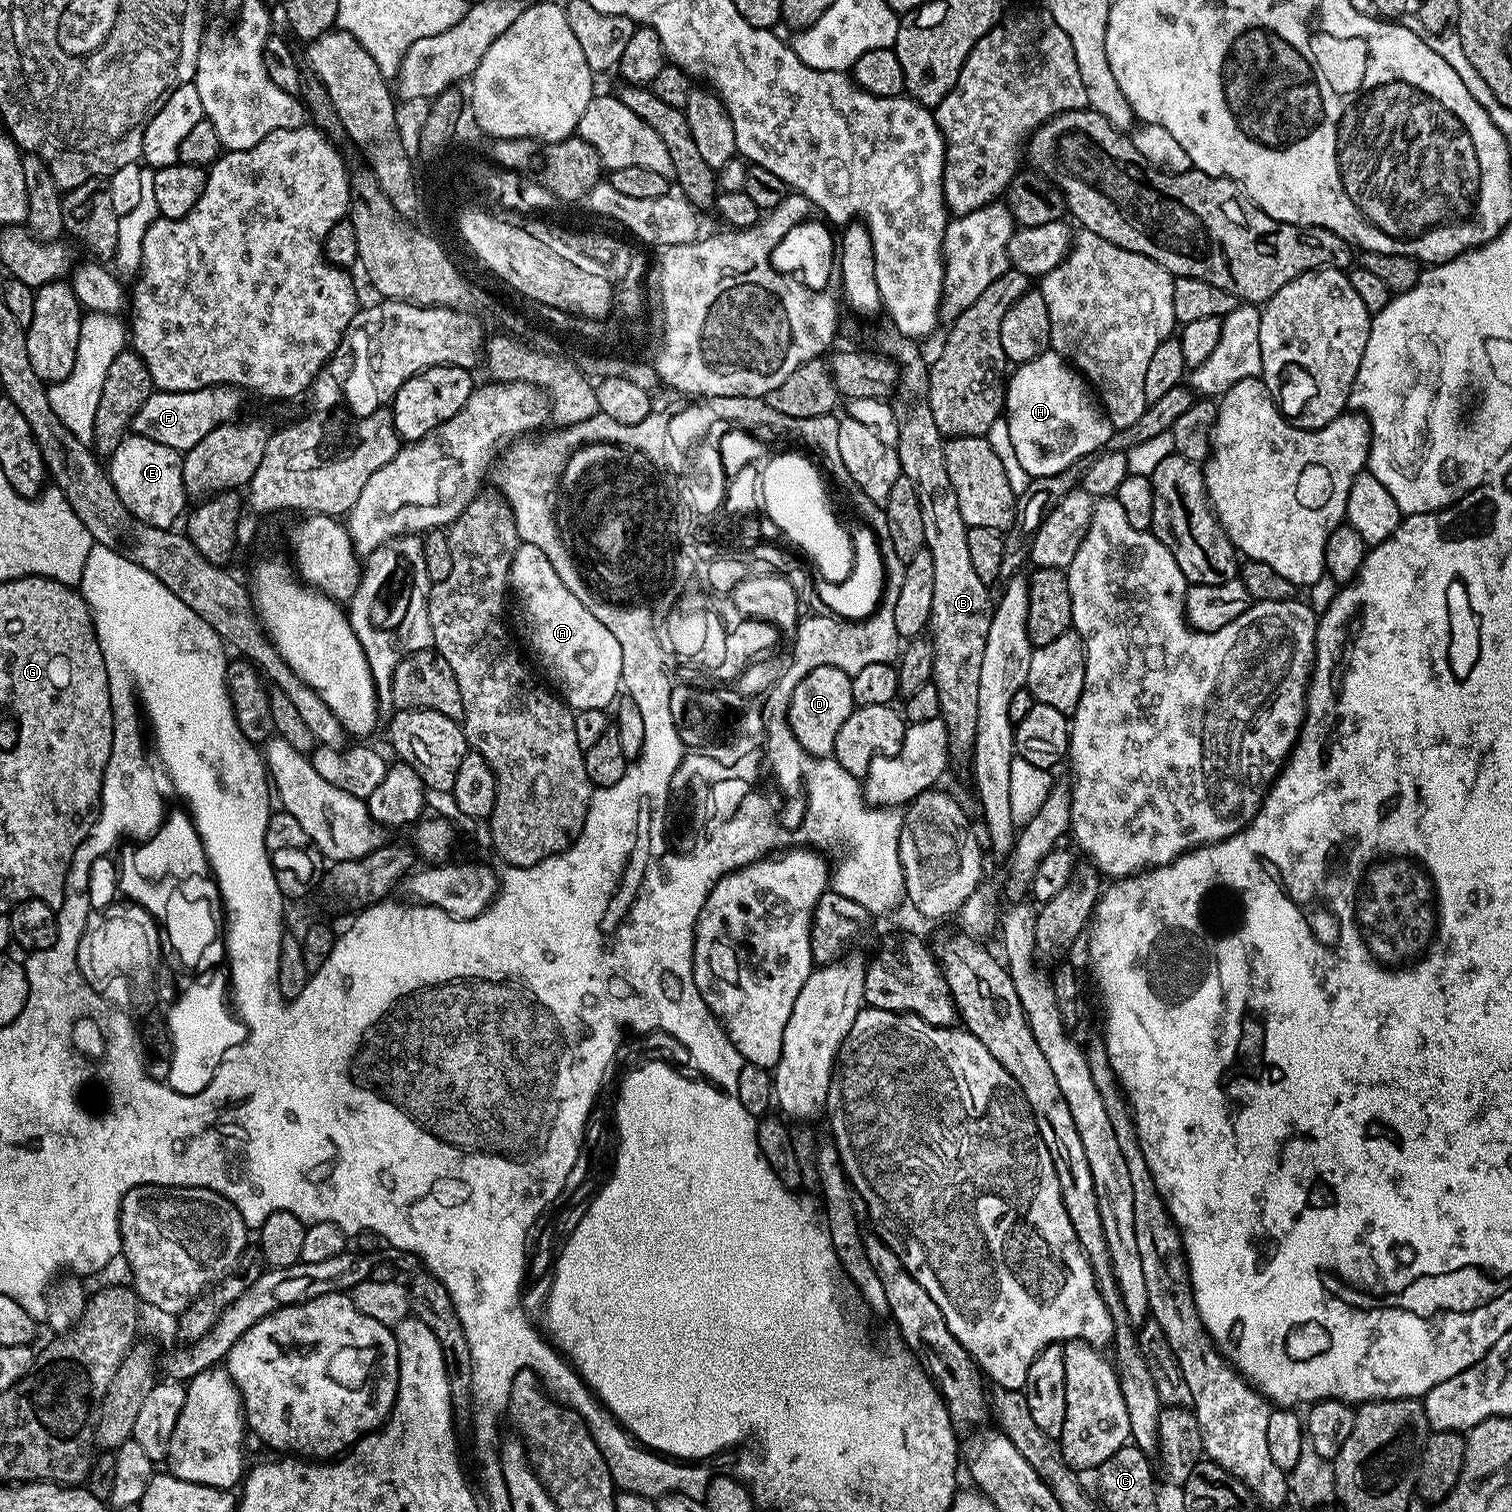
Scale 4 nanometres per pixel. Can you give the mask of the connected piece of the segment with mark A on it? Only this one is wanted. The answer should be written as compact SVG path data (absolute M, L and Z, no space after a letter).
M521 543L516 549L510 562L508 583L511 595L516 595L524 607L528 640L540 655L549 678L556 683L555 691L573 710L607 709L617 699L616 691L622 688L622 646L618 646L618 638L570 594L549 559L537 547Z

